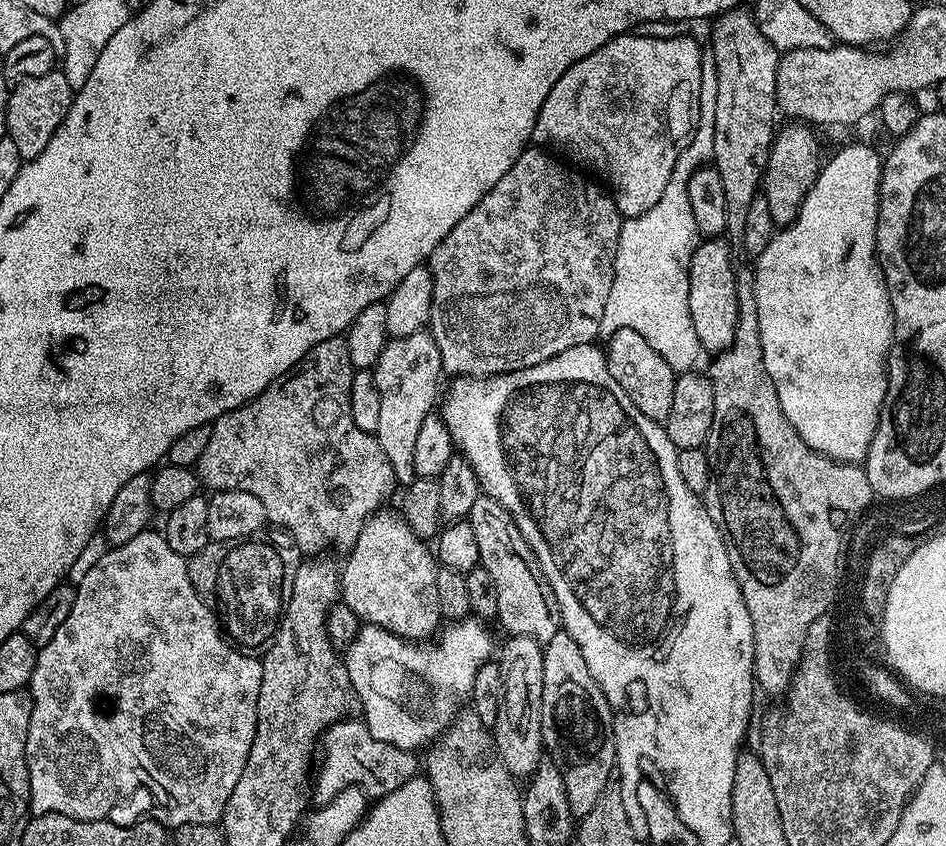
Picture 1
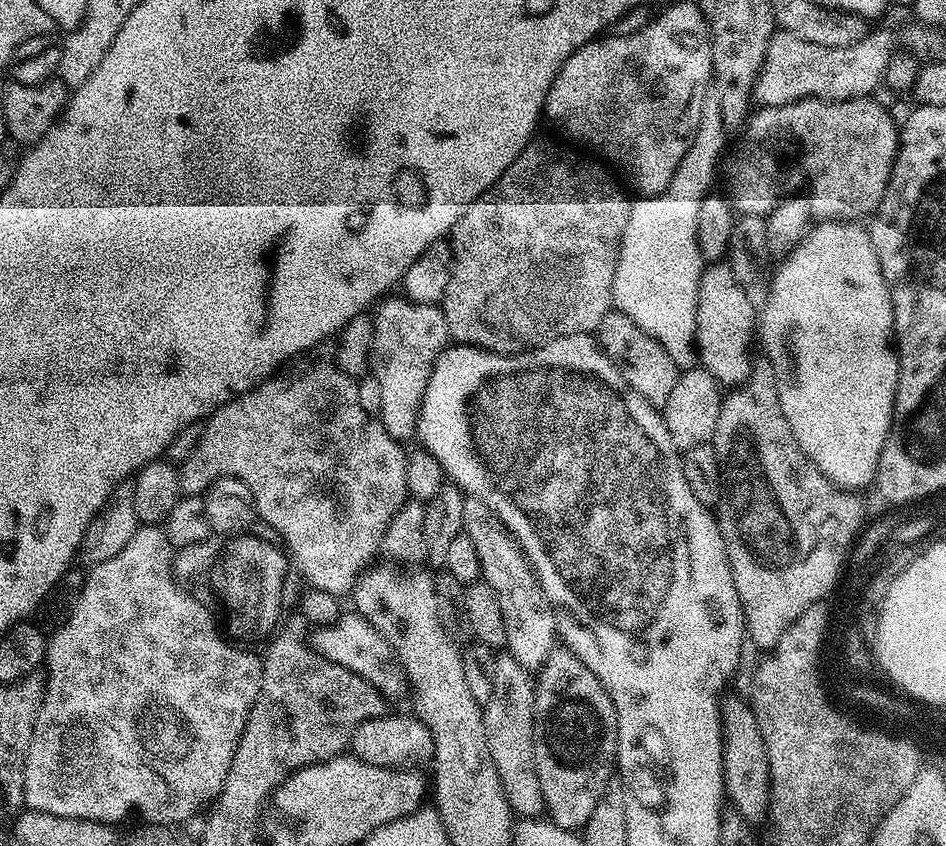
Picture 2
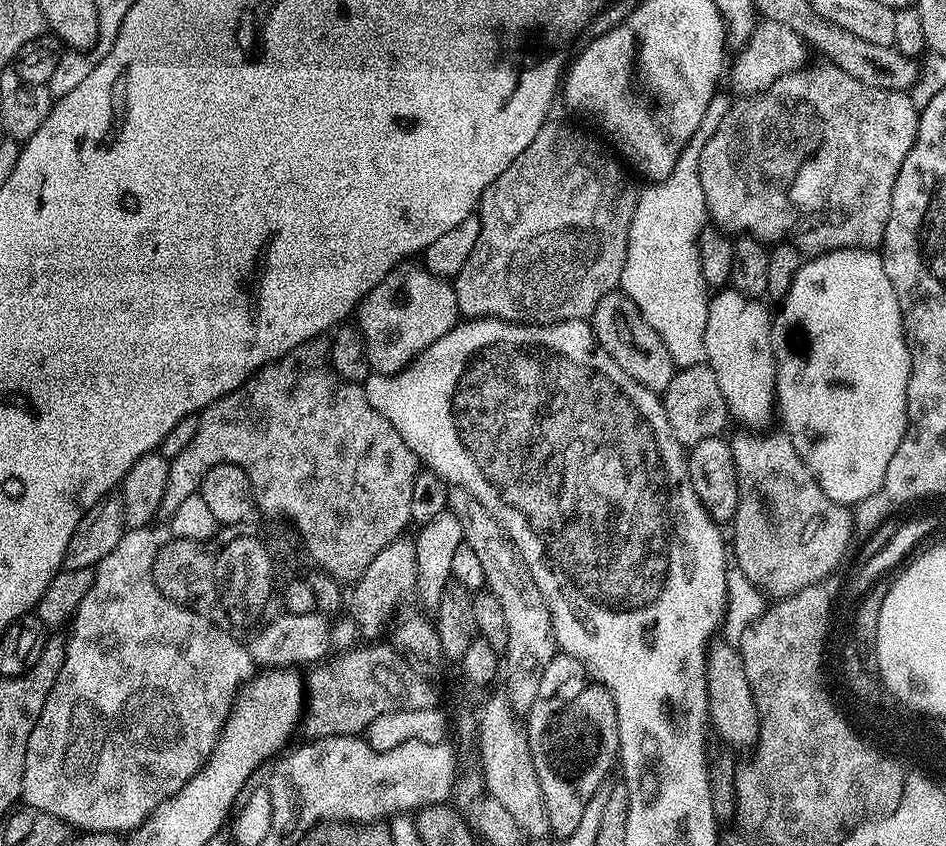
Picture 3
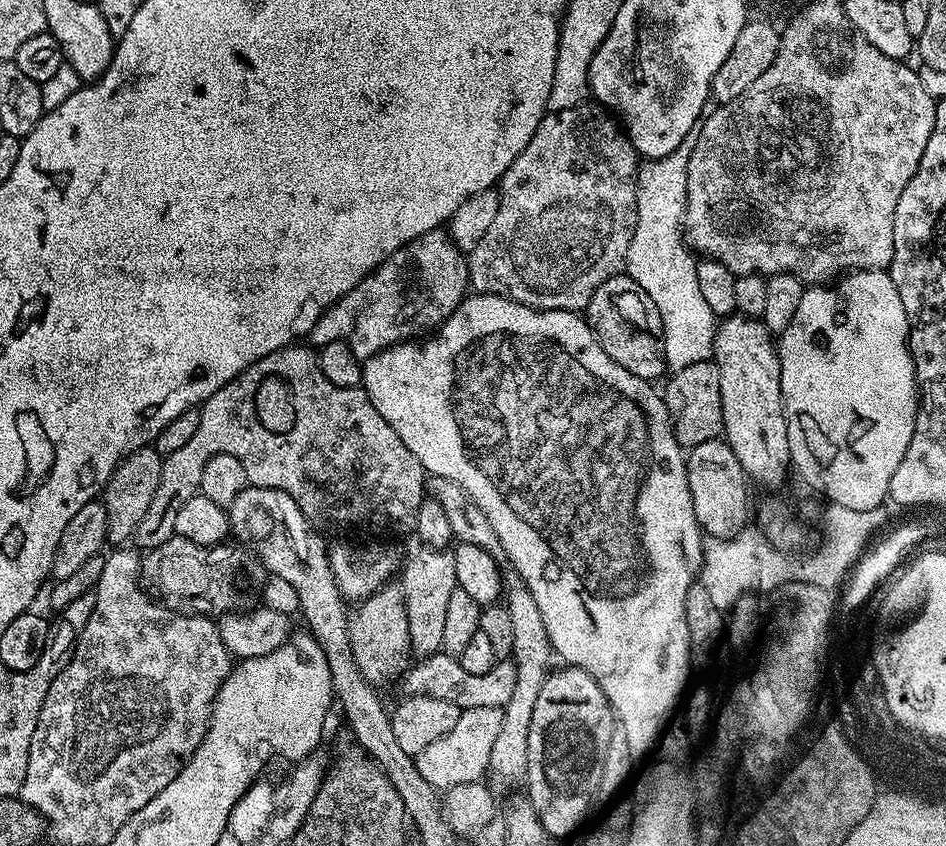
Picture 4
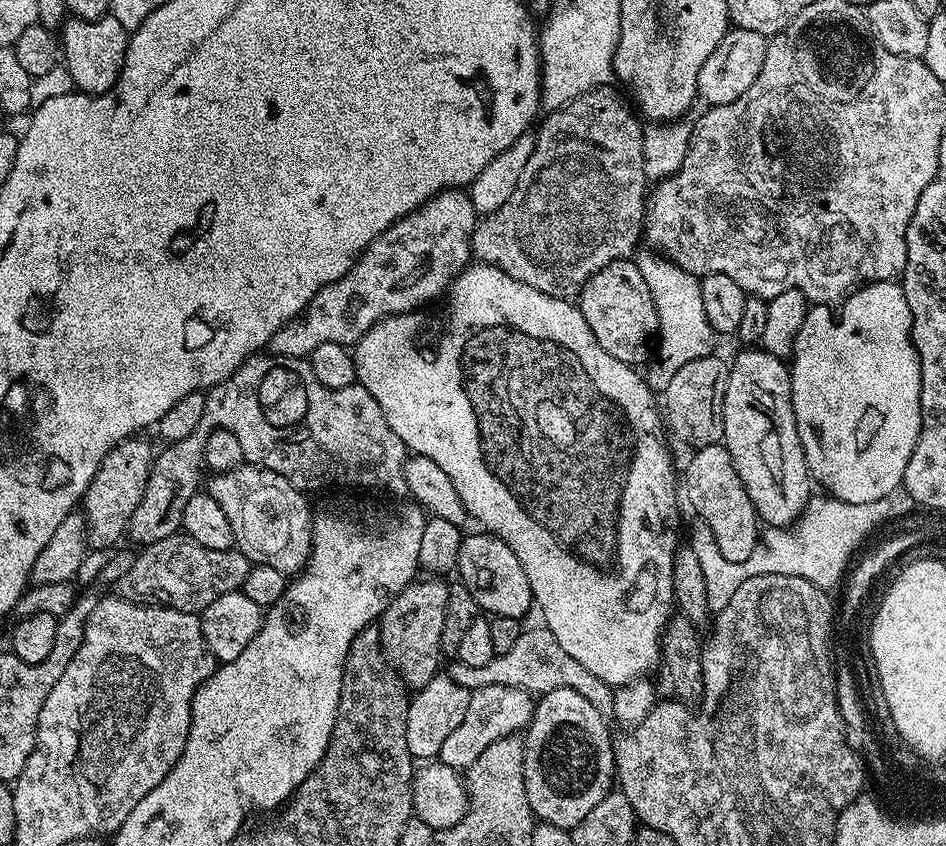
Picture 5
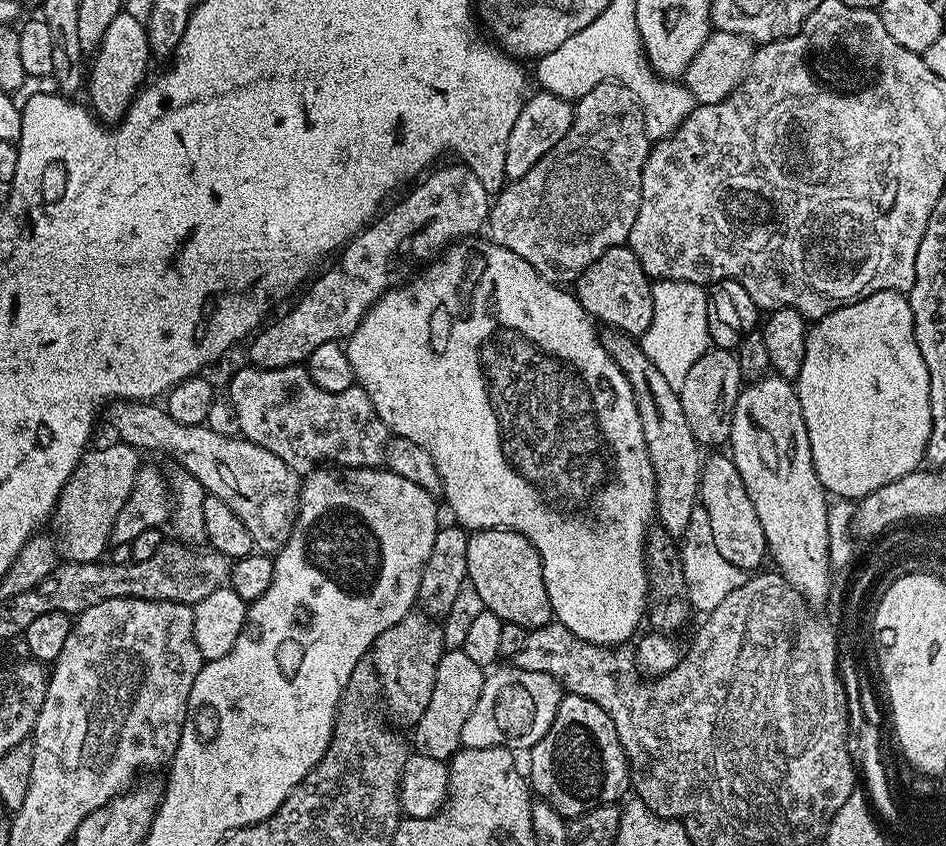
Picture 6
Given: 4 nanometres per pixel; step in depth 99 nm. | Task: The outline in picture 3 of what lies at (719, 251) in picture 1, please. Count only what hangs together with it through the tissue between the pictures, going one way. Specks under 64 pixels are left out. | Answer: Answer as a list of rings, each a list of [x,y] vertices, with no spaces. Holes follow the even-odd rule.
[[[725,286],[708,301],[706,314],[706,338],[704,339],[704,358],[710,370],[714,370],[714,378],[718,378],[718,390],[722,390],[722,398],[726,398],[728,415],[748,430],[764,430],[774,420],[776,404],[776,358],[772,355],[772,316],[767,303]]]

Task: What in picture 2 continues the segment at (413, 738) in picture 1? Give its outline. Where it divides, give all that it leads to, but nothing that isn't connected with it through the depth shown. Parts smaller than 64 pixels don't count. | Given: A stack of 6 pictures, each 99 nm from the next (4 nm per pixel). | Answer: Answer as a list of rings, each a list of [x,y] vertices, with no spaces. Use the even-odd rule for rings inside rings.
[[[354,610],[341,611],[335,624],[327,624],[325,628],[316,628],[311,633],[310,643],[314,651],[322,658],[334,662],[351,672],[357,672],[363,680],[376,687],[377,692],[385,698],[396,696],[400,691],[405,691],[406,681],[399,664],[396,663],[392,647]]]

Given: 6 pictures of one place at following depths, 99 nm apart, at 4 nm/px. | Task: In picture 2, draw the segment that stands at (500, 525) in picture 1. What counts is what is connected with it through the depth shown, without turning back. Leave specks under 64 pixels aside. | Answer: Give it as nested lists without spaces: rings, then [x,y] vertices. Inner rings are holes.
[[[465,495],[462,518],[464,519],[464,533],[474,541],[474,547],[478,549],[481,577],[494,589],[494,594],[498,594],[498,606],[502,606],[502,619],[506,621],[507,655],[516,659],[527,672],[539,673],[544,667],[546,658],[558,644],[556,612],[552,609],[552,603],[546,598],[534,570],[528,565],[528,559],[524,556],[519,542],[512,537],[512,531],[500,521],[498,514],[494,514],[494,510],[490,510],[490,506],[486,506],[486,502],[478,502],[478,498]]]

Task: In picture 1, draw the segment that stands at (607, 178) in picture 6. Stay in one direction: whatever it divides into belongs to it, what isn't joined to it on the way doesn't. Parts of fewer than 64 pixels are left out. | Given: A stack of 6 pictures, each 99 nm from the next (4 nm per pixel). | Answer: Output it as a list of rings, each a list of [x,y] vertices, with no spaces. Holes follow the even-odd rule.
[[[540,146],[525,148],[514,166],[510,166],[510,170],[502,174],[499,182],[480,199],[474,210],[470,210],[470,214],[456,223],[454,230],[450,230],[450,234],[446,234],[442,242],[438,242],[426,261],[434,278],[430,331],[438,346],[440,367],[445,373],[453,372],[453,377],[501,376],[507,372],[526,370],[530,366],[538,366],[538,362],[546,362],[546,358],[554,358],[554,354],[562,354],[562,350],[570,350],[570,346],[590,344],[600,336],[602,310],[606,310],[606,298],[610,298],[610,286],[614,282],[614,262],[622,217],[611,195],[595,179],[587,180],[582,173],[567,168],[562,161],[555,160],[551,155],[555,156]]]

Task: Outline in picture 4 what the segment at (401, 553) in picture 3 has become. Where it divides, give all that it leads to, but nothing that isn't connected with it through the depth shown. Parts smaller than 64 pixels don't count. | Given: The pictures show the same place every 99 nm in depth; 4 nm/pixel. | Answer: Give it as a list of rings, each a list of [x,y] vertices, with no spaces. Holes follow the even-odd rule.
[[[386,582],[376,592],[364,597],[351,609],[348,617],[348,637],[354,662],[364,679],[373,686],[403,677],[410,667],[408,619],[404,590],[399,583]]]

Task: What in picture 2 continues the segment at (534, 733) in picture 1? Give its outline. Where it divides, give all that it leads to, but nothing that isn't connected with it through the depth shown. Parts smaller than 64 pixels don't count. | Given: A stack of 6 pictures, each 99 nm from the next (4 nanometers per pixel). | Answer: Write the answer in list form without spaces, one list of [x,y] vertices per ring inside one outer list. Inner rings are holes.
[[[507,654],[497,655],[494,666],[494,694],[490,702],[482,705],[486,742],[490,746],[490,758],[494,758],[494,770],[502,782],[506,802],[520,818],[536,818],[544,812],[542,786],[538,782],[538,770],[534,766],[534,702],[536,680],[516,659]]]

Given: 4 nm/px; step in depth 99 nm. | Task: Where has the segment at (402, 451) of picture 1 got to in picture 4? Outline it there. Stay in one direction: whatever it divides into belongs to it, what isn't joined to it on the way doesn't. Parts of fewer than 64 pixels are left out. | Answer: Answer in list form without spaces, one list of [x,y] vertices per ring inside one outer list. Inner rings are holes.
[[[435,228],[402,245],[371,276],[362,278],[354,290],[329,304],[311,330],[311,343],[319,346],[331,340],[346,340],[358,346],[361,361],[366,361],[385,348],[439,328],[464,301],[469,288],[465,253],[457,248],[444,228]]]

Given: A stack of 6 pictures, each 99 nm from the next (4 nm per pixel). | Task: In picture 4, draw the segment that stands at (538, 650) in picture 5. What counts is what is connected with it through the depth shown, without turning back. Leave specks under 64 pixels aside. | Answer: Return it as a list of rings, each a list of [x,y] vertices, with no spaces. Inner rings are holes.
[[[441,650],[417,659],[414,666],[404,673],[402,683],[405,693],[442,698],[461,710],[474,706],[503,708],[506,702],[510,702],[510,694],[514,694],[515,677],[516,666],[511,659],[497,662],[490,670],[486,670],[486,674],[470,674],[462,670],[457,657],[448,656]]]

